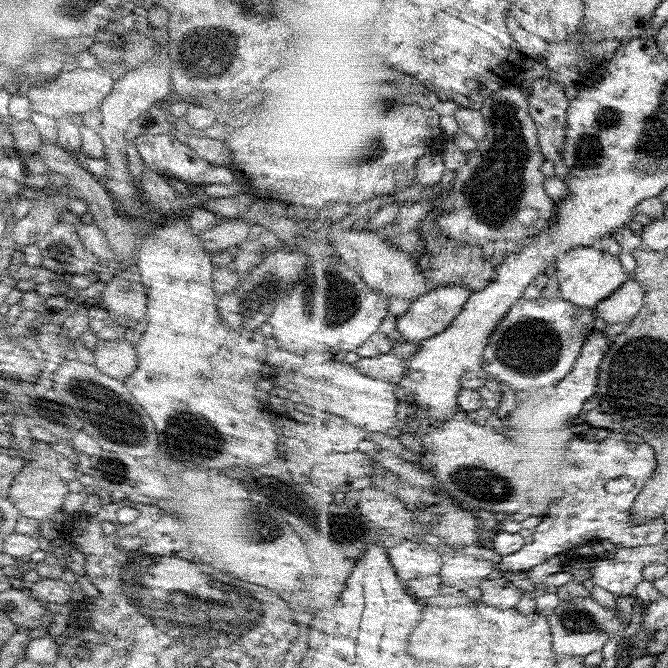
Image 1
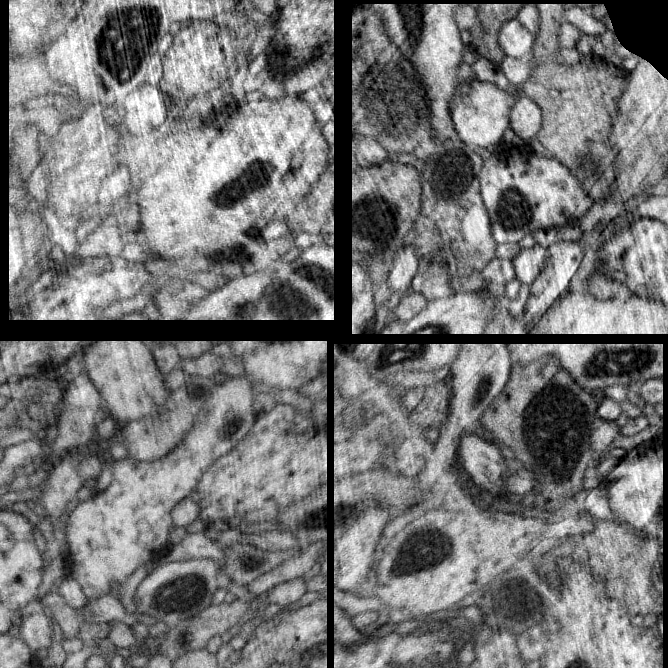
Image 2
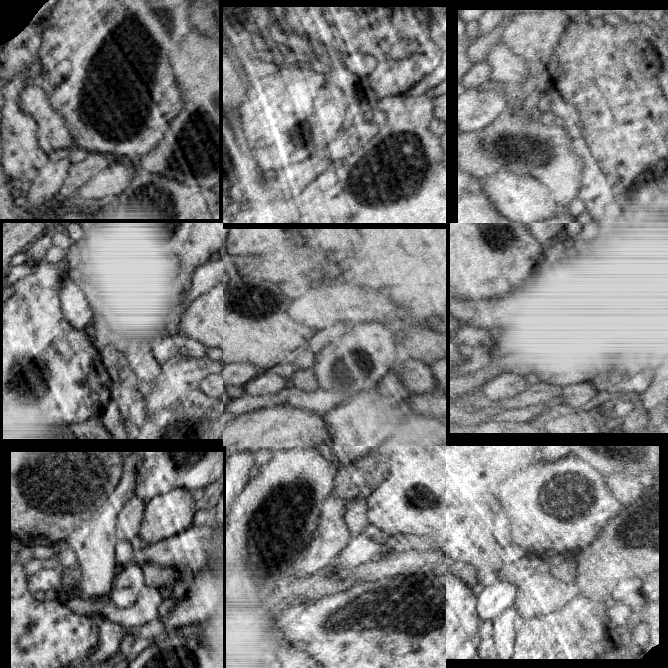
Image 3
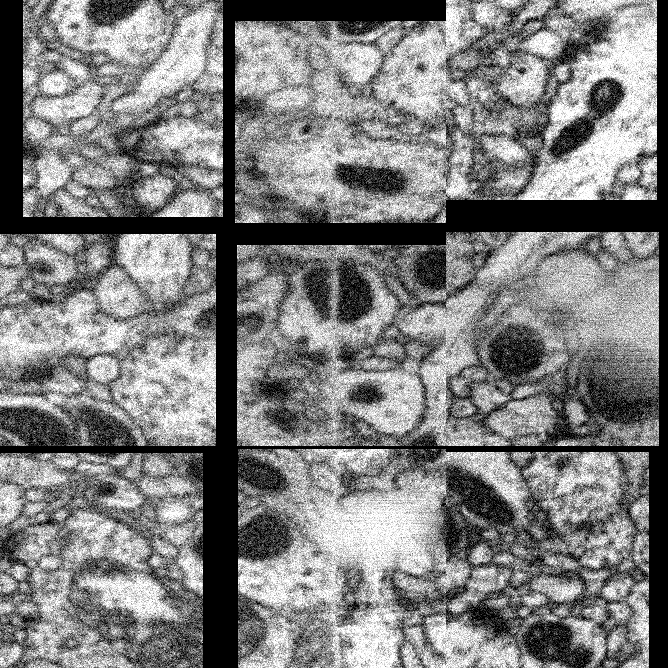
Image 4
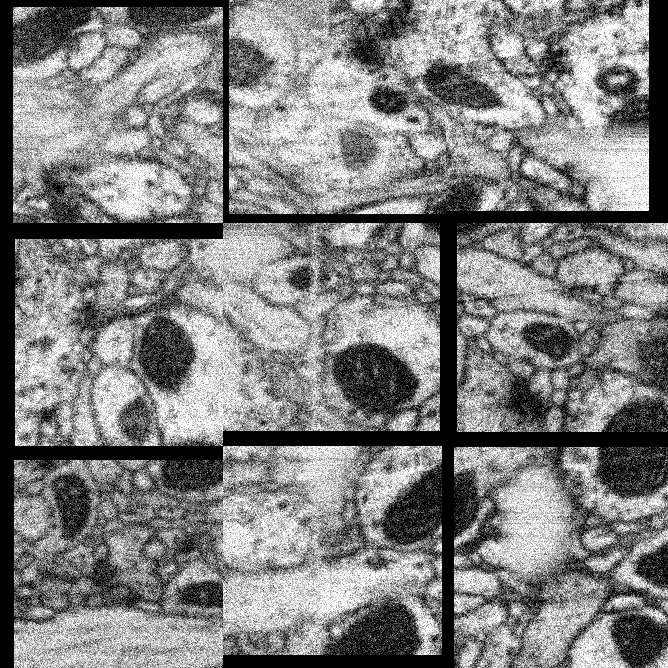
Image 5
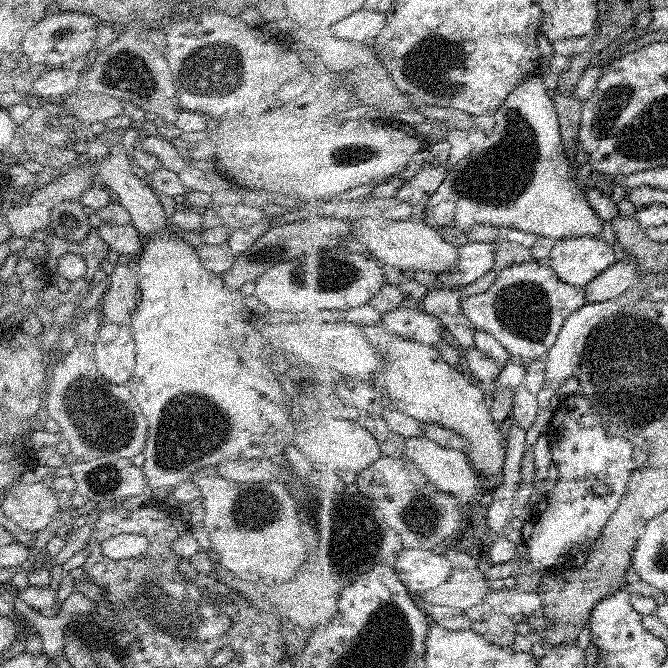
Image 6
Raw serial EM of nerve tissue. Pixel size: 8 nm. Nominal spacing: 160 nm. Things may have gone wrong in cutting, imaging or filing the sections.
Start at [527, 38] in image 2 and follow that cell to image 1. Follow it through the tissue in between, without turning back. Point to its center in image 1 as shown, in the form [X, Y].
[660, 235]

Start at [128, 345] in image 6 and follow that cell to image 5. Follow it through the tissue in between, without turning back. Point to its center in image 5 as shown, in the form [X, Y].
[125, 418]

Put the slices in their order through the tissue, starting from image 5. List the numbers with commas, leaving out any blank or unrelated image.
5, 3, 6, 1, 4, 2

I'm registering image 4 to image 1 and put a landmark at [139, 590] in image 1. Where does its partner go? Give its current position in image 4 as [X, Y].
[95, 607]

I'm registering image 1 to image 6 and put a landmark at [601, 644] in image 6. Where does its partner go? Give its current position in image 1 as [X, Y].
[611, 613]

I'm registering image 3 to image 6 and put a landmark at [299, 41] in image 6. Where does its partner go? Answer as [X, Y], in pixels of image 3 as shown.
[529, 561]

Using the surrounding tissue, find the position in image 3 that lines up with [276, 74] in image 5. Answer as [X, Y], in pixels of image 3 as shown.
[515, 505]

